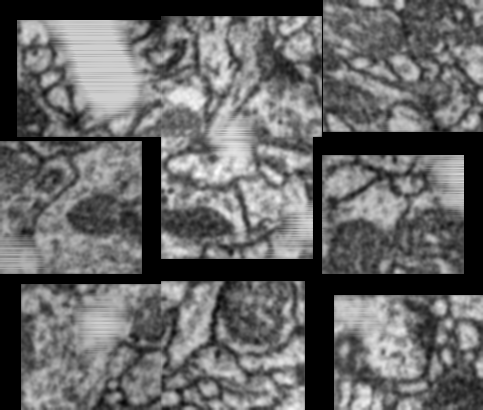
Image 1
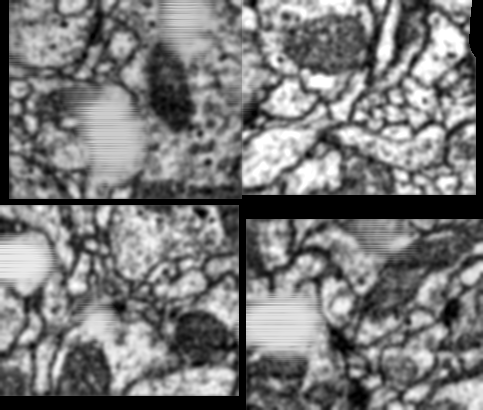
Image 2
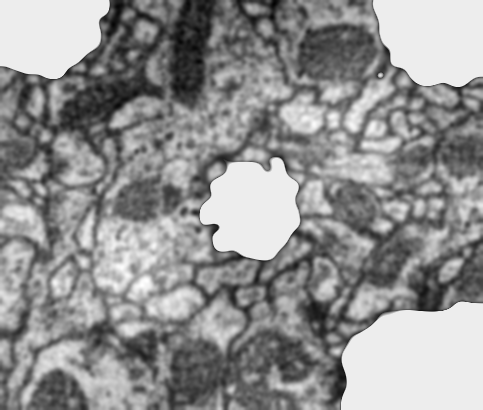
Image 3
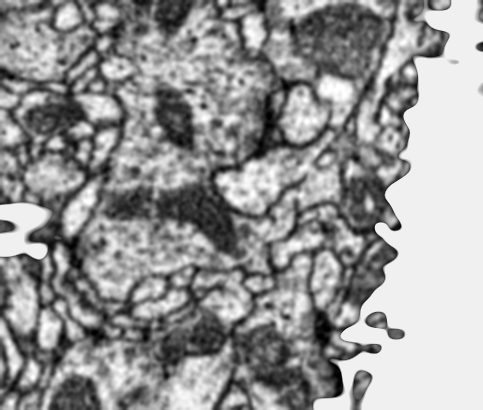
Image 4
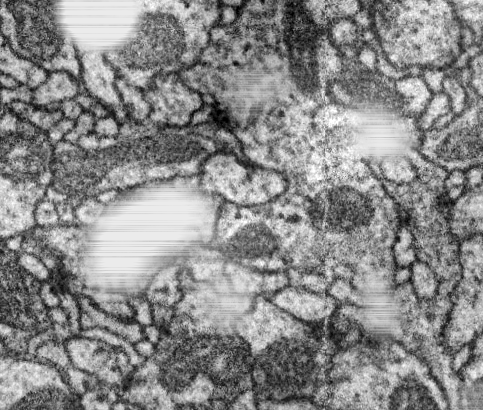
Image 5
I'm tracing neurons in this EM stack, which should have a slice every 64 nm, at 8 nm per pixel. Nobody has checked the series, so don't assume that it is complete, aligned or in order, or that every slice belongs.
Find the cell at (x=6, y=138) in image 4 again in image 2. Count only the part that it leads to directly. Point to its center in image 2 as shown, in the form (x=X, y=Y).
(x=13, y=107)

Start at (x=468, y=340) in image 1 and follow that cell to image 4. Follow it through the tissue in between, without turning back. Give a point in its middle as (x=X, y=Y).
(x=115, y=67)

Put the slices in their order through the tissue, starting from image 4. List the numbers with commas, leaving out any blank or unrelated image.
4, 2, 3, 5, 1

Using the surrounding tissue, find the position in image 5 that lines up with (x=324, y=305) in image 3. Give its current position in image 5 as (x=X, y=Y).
(x=162, y=315)

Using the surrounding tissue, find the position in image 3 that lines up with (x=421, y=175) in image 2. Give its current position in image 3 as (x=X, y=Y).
(x=410, y=190)

